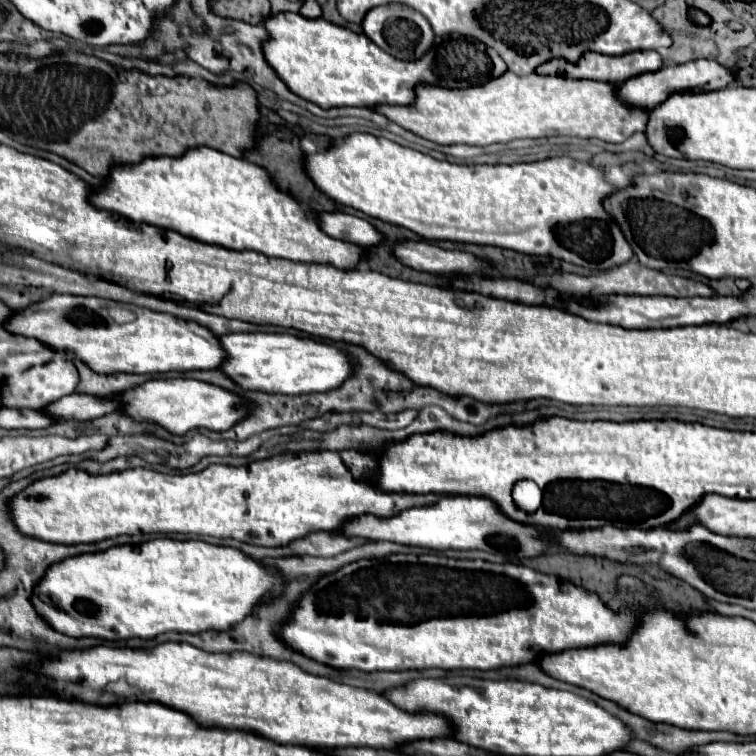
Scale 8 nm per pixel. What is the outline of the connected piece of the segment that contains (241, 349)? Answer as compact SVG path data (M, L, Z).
M230 333L220 335L218 341L226 351L226 359L218 369L244 391L282 395L320 393L336 389L352 373L350 359L342 351L306 337L300 339L288 333Z

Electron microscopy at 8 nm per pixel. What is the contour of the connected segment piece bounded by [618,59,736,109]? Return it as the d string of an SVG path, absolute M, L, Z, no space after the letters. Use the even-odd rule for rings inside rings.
M696 59L684 65L670 65L670 67L662 67L660 71L654 73L642 73L626 83L620 85L618 89L618 97L632 107L644 107L644 109L654 109L656 105L660 105L662 101L666 101L666 97L670 97L672 93L684 93L684 91L716 91L716 89L724 89L730 83L734 83L736 73L720 63L716 63L714 59Z

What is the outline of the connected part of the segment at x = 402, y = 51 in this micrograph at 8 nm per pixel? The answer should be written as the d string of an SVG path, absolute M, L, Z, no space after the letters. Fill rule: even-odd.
M384 5L384 7L370 9L362 21L362 29L380 49L384 49L386 53L392 53L392 57L398 57L404 61L414 61L414 59L422 57L434 41L430 23L418 11L404 7L404 5Z

